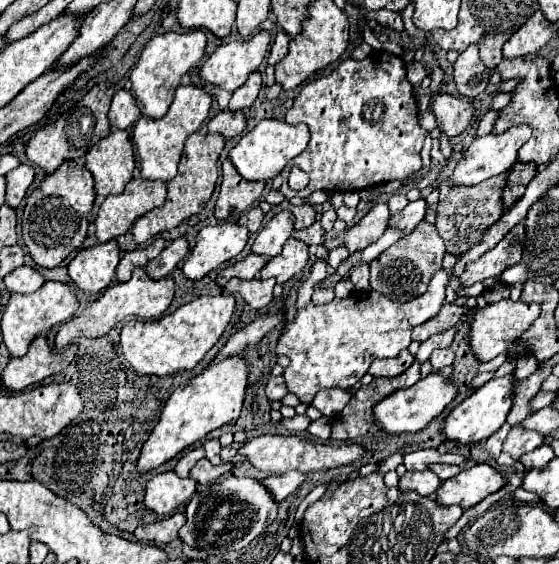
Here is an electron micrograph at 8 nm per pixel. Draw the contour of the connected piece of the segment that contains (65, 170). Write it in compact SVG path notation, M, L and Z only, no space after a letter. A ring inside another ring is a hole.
M64 162L54 174L30 192L22 212L22 236L32 260L42 268L56 268L68 254L72 254L86 238L88 214L92 212L96 192L92 174L84 166Z

